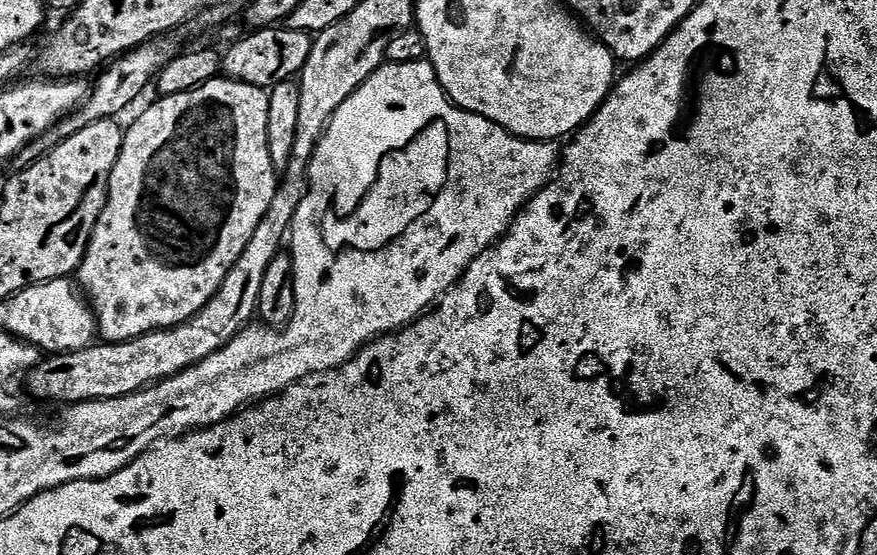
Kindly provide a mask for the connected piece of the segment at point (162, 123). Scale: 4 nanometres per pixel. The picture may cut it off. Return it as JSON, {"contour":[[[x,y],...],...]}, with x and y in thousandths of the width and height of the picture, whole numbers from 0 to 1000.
{"contour":[[[247,141],[214,166],[182,173],[179,182],[179,187],[171,189],[151,225],[145,225],[135,292],[130,292],[130,306],[125,314],[123,362],[107,407],[107,422],[89,485],[89,512],[98,528],[103,553],[109,566],[113,604],[120,614],[130,620],[137,620],[140,613],[152,613],[169,598],[181,598],[184,591],[201,591],[228,564],[251,521],[267,472],[271,472],[271,465],[281,450],[290,414],[294,414],[294,400],[299,400],[303,378],[308,378],[308,364],[312,364],[312,350],[317,337],[317,305],[308,285],[303,234],[303,220],[308,220],[308,184],[302,160],[279,151],[276,144]]]}

